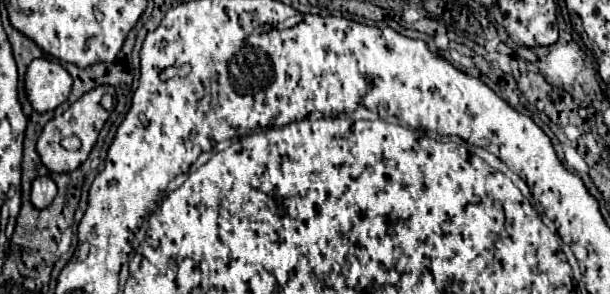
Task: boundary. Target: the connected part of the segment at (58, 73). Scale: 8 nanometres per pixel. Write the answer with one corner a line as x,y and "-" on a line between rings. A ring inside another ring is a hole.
36,58
26,72
26,92
36,112
58,108
68,100
72,88
72,76
60,62

